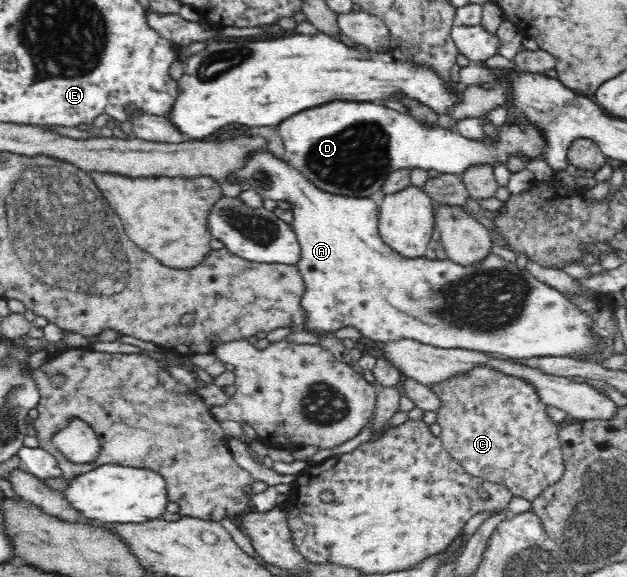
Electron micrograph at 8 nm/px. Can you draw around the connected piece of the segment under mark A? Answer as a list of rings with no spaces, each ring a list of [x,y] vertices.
[[[259,148],[259,150],[251,150],[246,154],[245,164],[241,170],[236,171],[238,181],[242,190],[252,188],[263,199],[270,198],[276,202],[288,202],[291,206],[291,214],[293,215],[290,223],[291,229],[296,234],[299,246],[301,247],[301,258],[296,268],[300,271],[304,280],[306,291],[302,296],[302,307],[306,312],[306,323],[303,324],[311,330],[324,330],[333,333],[336,330],[341,330],[345,326],[356,328],[361,336],[368,338],[374,342],[388,343],[403,339],[419,341],[419,343],[431,345],[435,348],[463,348],[470,351],[479,351],[489,353],[511,360],[528,359],[531,357],[542,356],[581,356],[593,350],[595,341],[591,337],[591,317],[577,309],[577,305],[573,301],[569,301],[562,292],[553,289],[551,286],[539,281],[530,271],[520,269],[516,261],[509,262],[504,260],[499,255],[489,252],[487,256],[479,263],[474,263],[468,266],[462,266],[451,261],[449,258],[445,260],[429,260],[426,257],[417,257],[415,259],[407,258],[387,246],[381,238],[378,231],[378,206],[370,197],[357,198],[355,196],[341,196],[339,194],[331,194],[321,190],[314,182],[311,182],[302,172],[299,172],[291,163],[271,154],[268,149]]]

